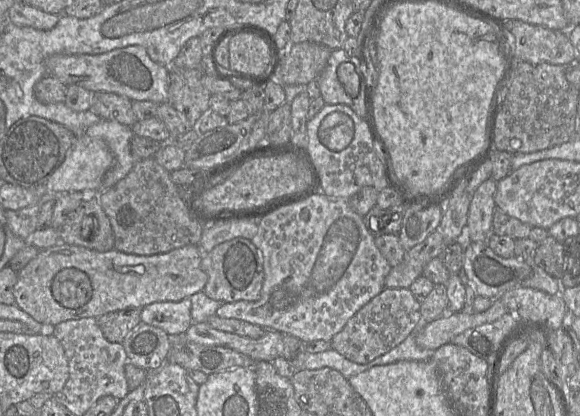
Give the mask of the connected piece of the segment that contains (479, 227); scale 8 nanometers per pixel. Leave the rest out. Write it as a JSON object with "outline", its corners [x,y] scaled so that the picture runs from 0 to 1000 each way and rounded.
{"outline":[[[843,428],[831,438],[814,469],[809,493],[805,538],[788,582],[838,584],[848,558],[848,526],[855,500],[852,469],[857,438]]]}

